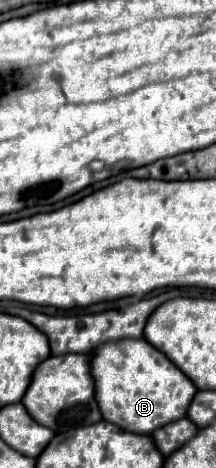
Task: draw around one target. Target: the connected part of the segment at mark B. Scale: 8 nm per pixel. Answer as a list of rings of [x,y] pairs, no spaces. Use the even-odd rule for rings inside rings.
[[[147,340],[109,342],[109,346],[101,346],[101,350],[95,350],[93,352],[93,378],[97,378],[97,402],[101,402],[103,418],[135,434],[153,434],[157,428],[185,418],[189,404],[193,396],[197,394],[195,384],[163,352],[159,352]]]

